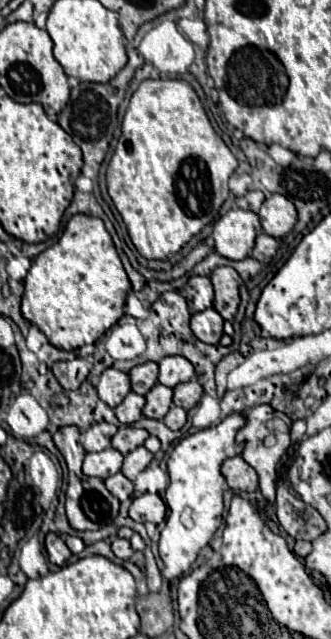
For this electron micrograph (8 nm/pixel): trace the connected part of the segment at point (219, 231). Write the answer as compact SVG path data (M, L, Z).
M231 209L213 225L215 251L227 259L245 259L259 231L261 223L253 211Z

